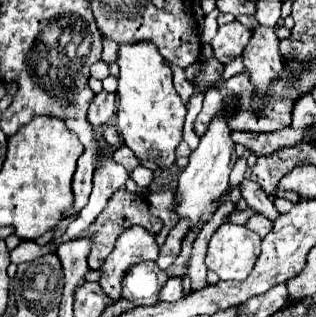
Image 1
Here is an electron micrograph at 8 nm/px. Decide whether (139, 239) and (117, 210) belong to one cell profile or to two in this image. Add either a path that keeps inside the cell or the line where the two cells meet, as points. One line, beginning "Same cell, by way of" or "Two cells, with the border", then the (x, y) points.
Two cells, with the border (101, 269), (108, 255), (114, 250), (116, 239), (128, 227), (140, 226), (144, 227), (145, 230), (152, 231), (153, 234), (157, 234)

